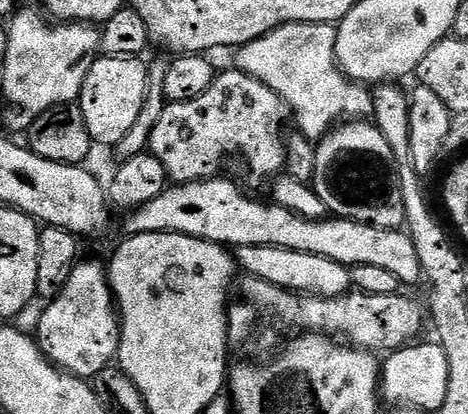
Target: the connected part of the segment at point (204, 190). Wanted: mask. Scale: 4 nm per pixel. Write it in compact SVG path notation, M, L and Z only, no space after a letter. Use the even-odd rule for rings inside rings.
M223 176L193 183L166 186L159 198L132 209L125 220L126 237L139 234L183 234L231 248L277 245L319 254L345 267L378 266L388 270L398 283L415 284L422 279L416 248L409 234L400 229L385 230L365 223L338 218L307 220L276 205L263 204L243 195L242 190Z

